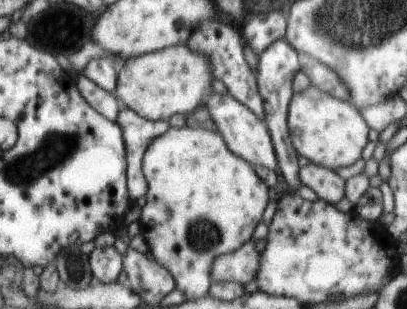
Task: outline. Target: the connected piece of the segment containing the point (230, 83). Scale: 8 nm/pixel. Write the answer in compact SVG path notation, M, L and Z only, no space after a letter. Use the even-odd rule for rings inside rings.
M213 17L207 18L206 21L194 27L186 45L191 51L199 51L199 55L207 55L207 59L211 59L211 64L214 67L215 79L219 79L223 83L230 96L234 96L239 103L246 105L262 119L265 114L265 105L258 92L257 76L245 61L245 55L243 55L245 43L241 41L241 35L235 29L215 21Z

